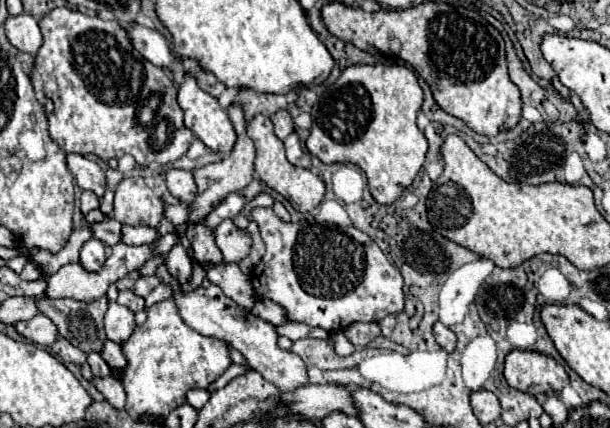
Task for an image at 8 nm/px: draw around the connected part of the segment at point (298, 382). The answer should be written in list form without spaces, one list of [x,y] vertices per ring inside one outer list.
[[[161,266],[157,270],[157,276],[161,276],[161,280],[167,282],[173,288],[173,296],[177,298],[177,306],[181,310],[181,318],[187,322],[187,326],[191,326],[193,330],[197,330],[203,336],[213,336],[213,338],[225,340],[229,346],[237,348],[247,358],[249,368],[257,370],[265,380],[273,382],[283,392],[285,390],[295,390],[299,386],[309,384],[307,370],[305,370],[305,364],[301,362],[301,358],[297,358],[297,354],[293,354],[289,350],[281,350],[277,346],[277,334],[275,334],[275,326],[273,324],[263,322],[261,318],[253,316],[251,312],[239,308],[217,286],[197,288],[193,292],[181,294],[179,292],[179,282],[175,278],[169,278],[165,266]]]

